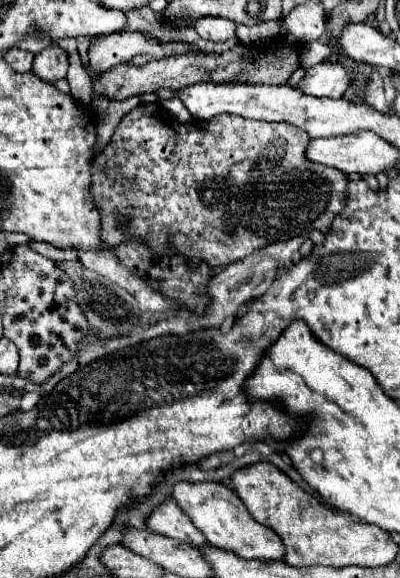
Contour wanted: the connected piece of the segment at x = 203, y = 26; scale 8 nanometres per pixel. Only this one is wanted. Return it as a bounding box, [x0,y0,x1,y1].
[194,16,236,42]

